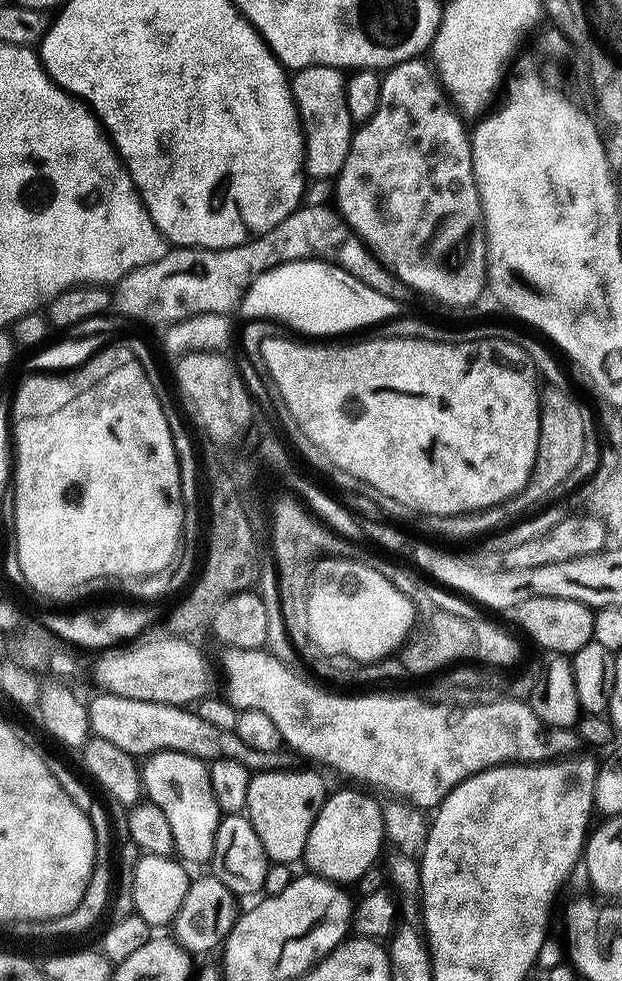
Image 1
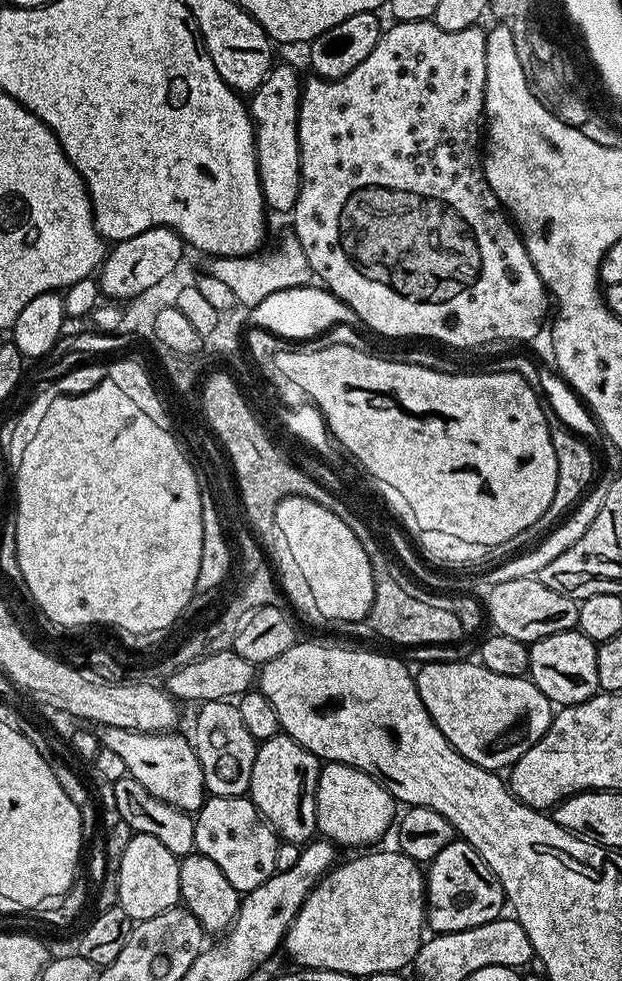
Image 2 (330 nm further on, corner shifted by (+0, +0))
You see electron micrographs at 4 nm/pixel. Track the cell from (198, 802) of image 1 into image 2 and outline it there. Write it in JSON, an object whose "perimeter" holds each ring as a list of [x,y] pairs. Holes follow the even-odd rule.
{"perimeter":[[[105,728],[99,729],[99,741],[101,745],[114,754],[122,757],[122,762],[126,762],[128,775],[132,776],[154,798],[174,806],[178,810],[195,814],[200,811],[206,799],[206,789],[202,778],[202,766],[196,757],[196,749],[193,741],[184,736],[175,736],[175,731],[167,732],[135,732],[125,728]]]}

